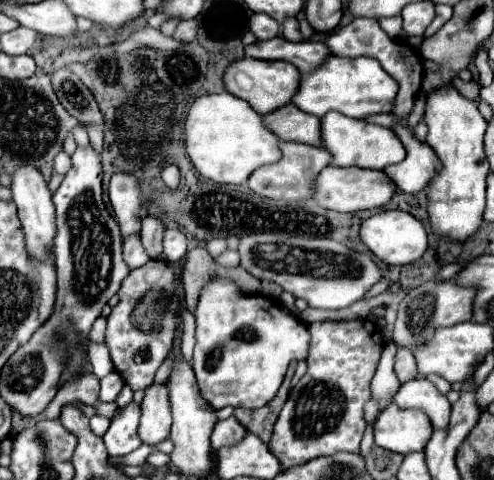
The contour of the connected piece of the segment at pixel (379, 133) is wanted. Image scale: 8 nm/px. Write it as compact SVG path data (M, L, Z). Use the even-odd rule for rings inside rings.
M328 111L320 119L320 141L322 147L330 151L332 165L338 167L366 167L366 169L384 169L390 163L398 163L406 157L406 151L388 127L370 125L360 119L350 119L346 115Z

